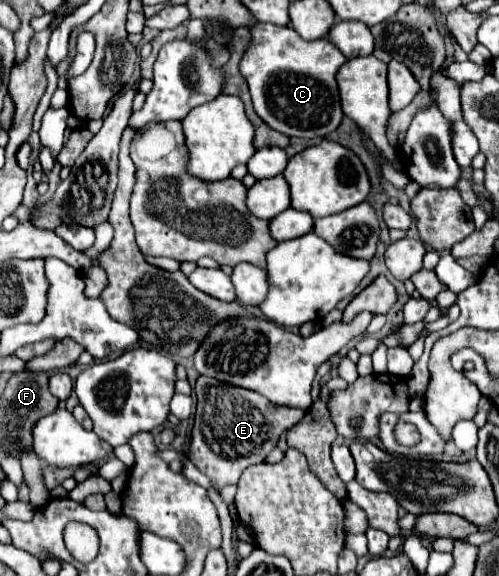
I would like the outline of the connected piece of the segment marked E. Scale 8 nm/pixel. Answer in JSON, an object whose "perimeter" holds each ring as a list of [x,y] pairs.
{"perimeter":[[[209,376],[197,378],[195,394],[197,394],[197,412],[195,412],[191,438],[189,438],[187,456],[205,476],[211,478],[217,492],[221,492],[227,484],[237,484],[239,476],[243,474],[245,468],[249,468],[253,464],[261,464],[265,460],[265,456],[277,446],[279,436],[293,426],[293,416],[299,416],[299,410],[295,410],[295,408],[277,408],[271,402],[267,402],[267,398],[263,398],[261,394],[219,382]]]}

